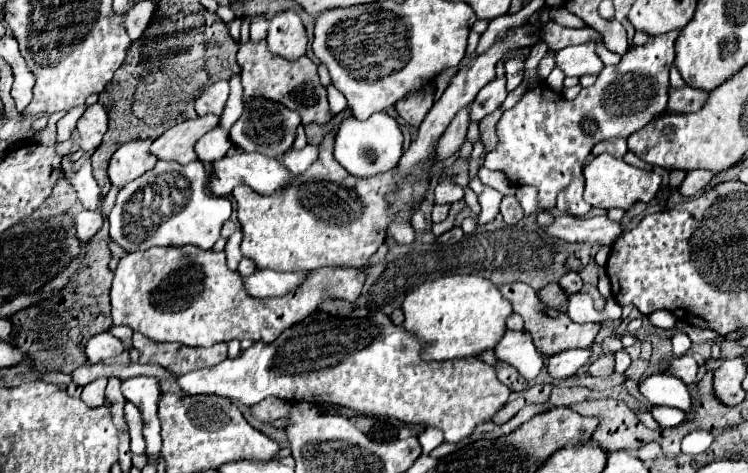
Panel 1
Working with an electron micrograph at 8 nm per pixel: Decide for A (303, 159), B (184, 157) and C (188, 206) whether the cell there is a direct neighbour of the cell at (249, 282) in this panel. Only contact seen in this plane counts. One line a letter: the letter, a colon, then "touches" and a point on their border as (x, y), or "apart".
A: apart
B: apart
C: apart

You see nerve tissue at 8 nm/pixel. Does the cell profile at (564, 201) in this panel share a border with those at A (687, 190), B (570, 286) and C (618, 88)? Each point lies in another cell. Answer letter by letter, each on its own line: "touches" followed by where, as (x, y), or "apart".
A: apart
B: apart
C: touches (565, 187)

